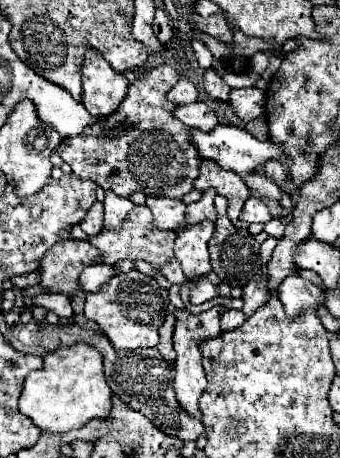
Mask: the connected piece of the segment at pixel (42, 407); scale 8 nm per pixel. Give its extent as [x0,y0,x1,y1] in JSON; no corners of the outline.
[20,345,112,433]

